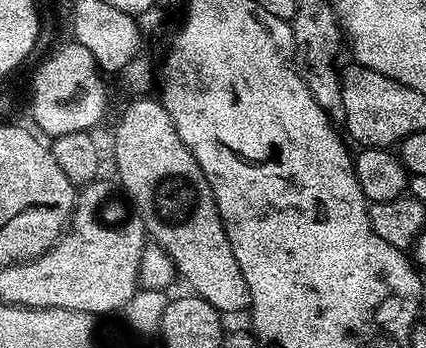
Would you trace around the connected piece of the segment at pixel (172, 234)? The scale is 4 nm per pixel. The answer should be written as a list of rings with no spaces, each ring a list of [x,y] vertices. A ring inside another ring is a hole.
[[[132,98],[121,110],[112,132],[112,156],[116,159],[120,184],[136,207],[135,215],[144,221],[147,235],[173,260],[179,279],[184,279],[195,295],[210,302],[220,313],[247,313],[252,303],[250,286],[246,286],[246,278],[242,278],[242,266],[238,266],[234,250],[230,250],[230,238],[226,238],[224,223],[216,209],[214,190],[210,190],[210,182],[206,182],[206,174],[202,174],[202,166],[198,166],[194,154],[186,150],[186,142],[178,138],[178,130],[174,130],[174,122],[170,114],[166,114],[164,105],[156,98],[144,99],[148,98]]]

